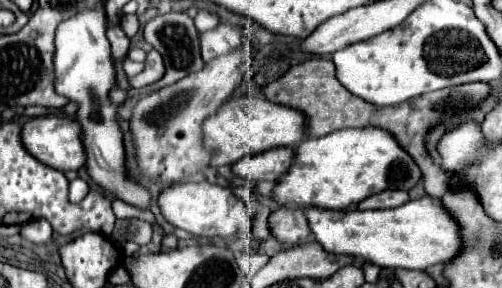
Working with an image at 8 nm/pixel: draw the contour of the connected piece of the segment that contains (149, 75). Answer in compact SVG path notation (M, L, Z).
M151 49L151 51L147 53L147 59L145 59L145 69L143 69L139 75L131 77L131 79L129 79L129 85L131 85L131 87L151 85L151 83L159 81L159 79L163 77L163 73L165 73L163 59L161 59L161 55L159 55L155 49Z

